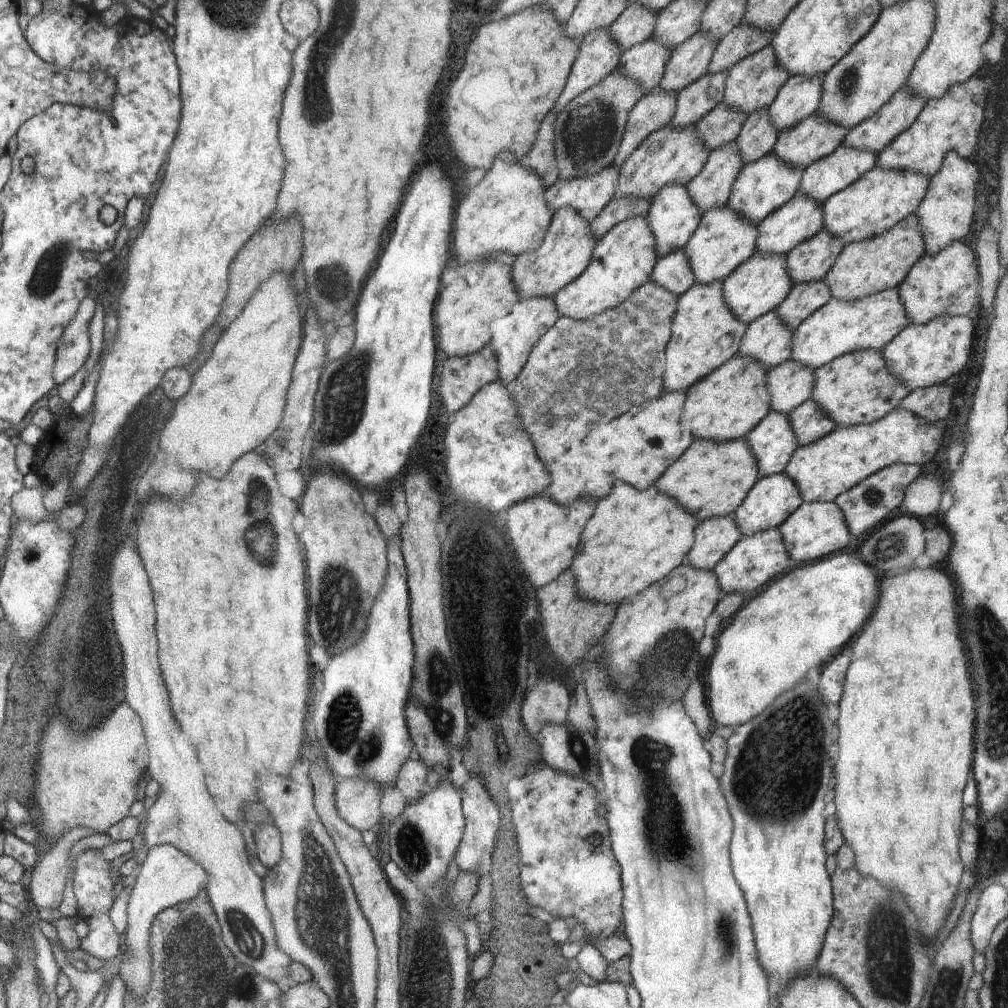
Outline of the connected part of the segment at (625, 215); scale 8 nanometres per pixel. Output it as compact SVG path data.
M614 196L607 206L600 211L599 216L589 222L589 227L600 238L623 220L637 216L646 218L651 205L650 200L645 198Z

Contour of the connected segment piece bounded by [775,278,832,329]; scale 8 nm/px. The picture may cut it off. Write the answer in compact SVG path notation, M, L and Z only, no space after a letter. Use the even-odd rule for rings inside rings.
M826 278L807 283L794 283L794 287L786 299L776 308L776 314L790 329L799 327L820 307L831 300L831 289Z

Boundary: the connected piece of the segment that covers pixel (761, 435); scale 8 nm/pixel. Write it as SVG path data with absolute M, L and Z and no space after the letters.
M771 411L744 439L755 453L761 475L782 473L800 447L790 414L778 411Z

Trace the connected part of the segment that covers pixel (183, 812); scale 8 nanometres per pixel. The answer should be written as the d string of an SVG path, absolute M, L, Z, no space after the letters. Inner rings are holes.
M130 534L113 558L111 591L115 632L128 656L128 702L144 718L148 744L152 744L152 774L162 784L162 794L148 816L146 840L151 849L158 845L173 844L186 850L208 871L207 891L215 904L223 935L240 965L253 968L258 974L277 982L286 974L291 958L280 950L276 940L272 912L266 903L264 880L248 864L246 848L236 823L229 821L218 808L208 790L204 768L198 760L198 748L186 738L174 708L170 690L160 666L158 620L156 620L155 590L143 561L139 545Z

